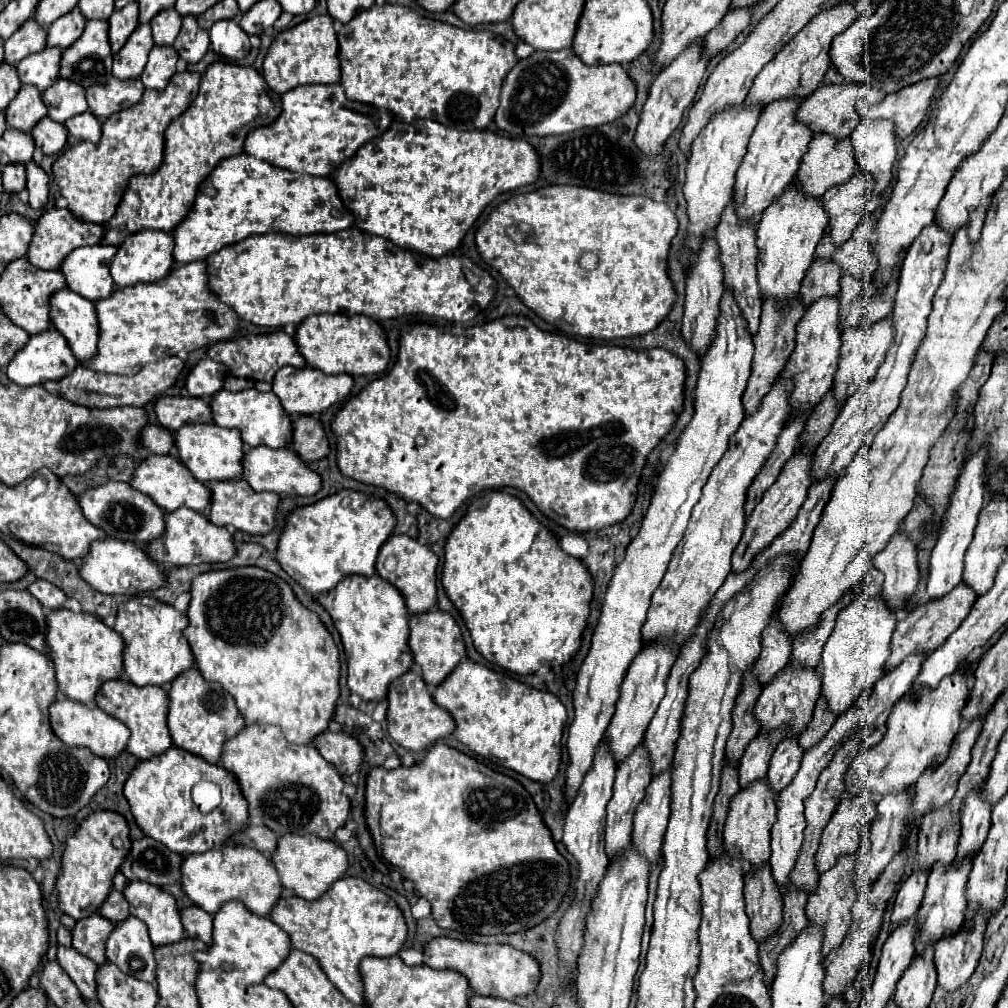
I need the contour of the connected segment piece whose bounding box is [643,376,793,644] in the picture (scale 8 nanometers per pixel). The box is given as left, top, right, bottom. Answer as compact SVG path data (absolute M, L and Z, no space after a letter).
M779 376L771 390L763 396L757 412L747 416L741 422L739 430L731 436L729 450L723 454L723 458L711 472L711 478L703 488L703 496L693 508L687 532L677 544L663 582L651 598L647 622L643 624L645 642L659 638L683 644L687 638L691 638L691 634L695 632L695 624L701 620L701 614L705 612L709 600L731 572L731 556L743 536L747 522L747 490L763 468L763 464L767 462L767 458L773 454L779 432L791 416L791 392L793 380Z

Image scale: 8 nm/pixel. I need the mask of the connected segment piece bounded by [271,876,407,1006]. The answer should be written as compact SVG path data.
M353 876L337 880L331 890L311 902L285 890L271 912L271 920L291 936L297 950L315 956L333 986L357 1006L367 1006L359 962L367 956L395 956L407 940L401 908L385 892Z

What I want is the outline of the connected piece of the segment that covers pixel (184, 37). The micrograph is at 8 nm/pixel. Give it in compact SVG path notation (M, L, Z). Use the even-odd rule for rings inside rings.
M187 16L187 18L183 18L183 28L181 28L181 34L177 36L173 48L189 64L197 64L209 50L209 34L207 34L207 30L199 28L199 24L193 16Z

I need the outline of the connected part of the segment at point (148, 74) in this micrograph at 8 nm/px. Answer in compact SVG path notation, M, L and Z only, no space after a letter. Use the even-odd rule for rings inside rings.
M153 46L147 66L141 74L141 82L145 88L151 90L163 90L169 82L169 78L175 74L177 64L177 52L171 46Z

